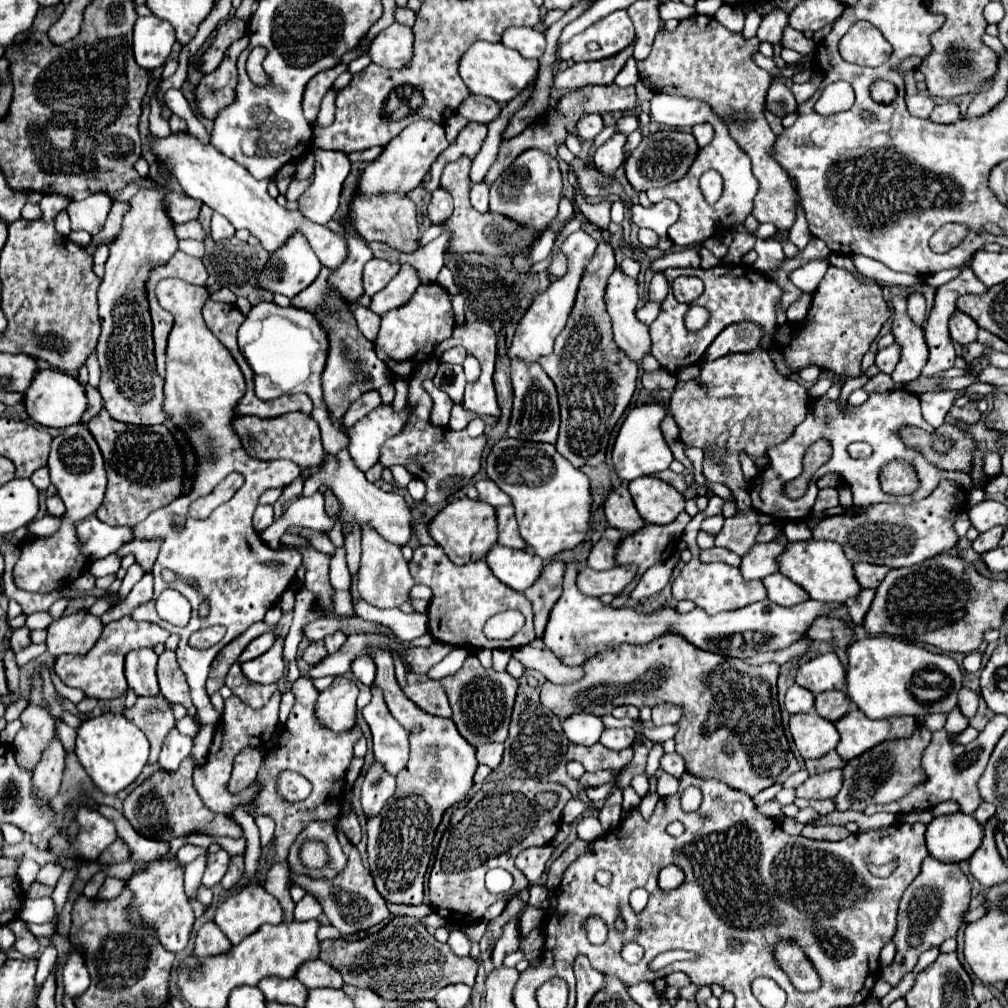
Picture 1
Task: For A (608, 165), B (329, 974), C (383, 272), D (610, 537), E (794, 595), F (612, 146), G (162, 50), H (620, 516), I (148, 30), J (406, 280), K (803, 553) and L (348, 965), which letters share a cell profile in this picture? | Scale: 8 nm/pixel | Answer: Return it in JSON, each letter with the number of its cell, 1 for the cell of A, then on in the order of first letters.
{"A":1,"B":2,"C":3,"D":4,"E":5,"F":1,"G":6,"H":7,"I":6,"J":8,"K":9,"L":10}

